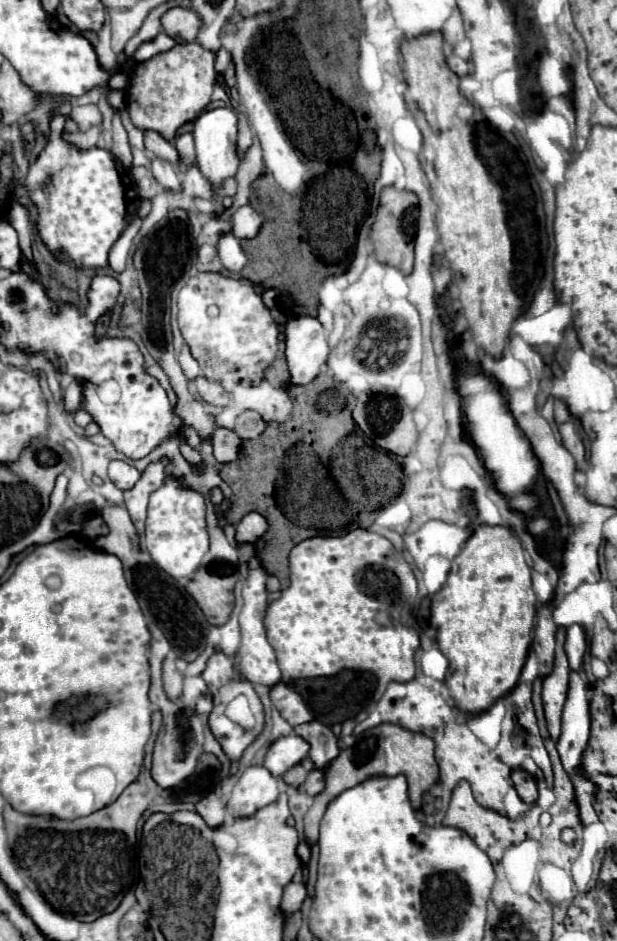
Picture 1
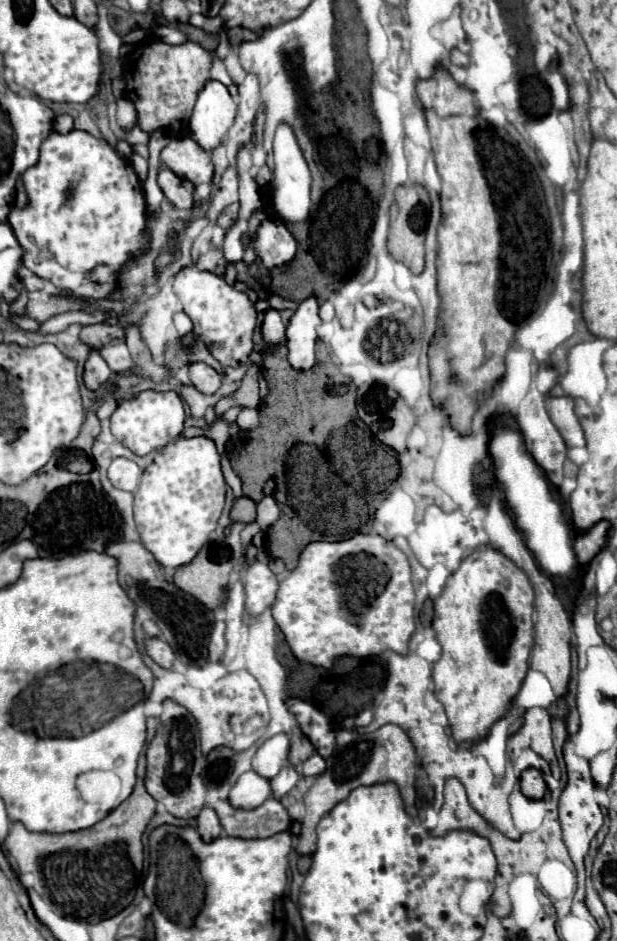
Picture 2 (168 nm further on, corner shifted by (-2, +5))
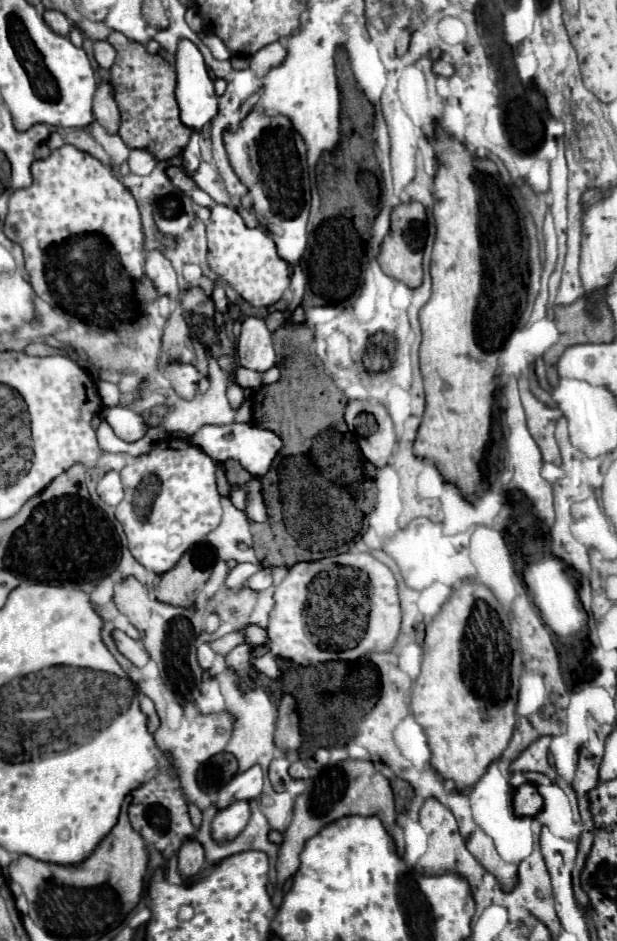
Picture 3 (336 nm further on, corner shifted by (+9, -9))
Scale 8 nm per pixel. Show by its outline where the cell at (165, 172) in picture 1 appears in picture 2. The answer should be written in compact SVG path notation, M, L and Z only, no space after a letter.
M161 168L157 182L159 182L165 198L173 206L177 206L181 210L191 210L193 208L193 190L195 190L195 186L191 182L179 178L169 168Z

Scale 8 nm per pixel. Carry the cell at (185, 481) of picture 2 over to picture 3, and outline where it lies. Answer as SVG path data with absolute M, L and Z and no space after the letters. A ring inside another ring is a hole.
M170 436L158 442L150 454L132 460L120 472L126 496L116 506L116 518L124 526L132 556L146 570L154 574L172 570L190 546L202 542L220 524L222 508L216 490L216 466L218 462L202 448ZM140 488L152 494L148 510L140 504Z

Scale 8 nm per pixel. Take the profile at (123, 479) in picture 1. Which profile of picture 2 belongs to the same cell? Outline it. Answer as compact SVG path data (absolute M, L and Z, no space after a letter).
M115 458L109 466L109 480L119 490L135 492L139 486L139 478L141 478L141 468L133 460Z

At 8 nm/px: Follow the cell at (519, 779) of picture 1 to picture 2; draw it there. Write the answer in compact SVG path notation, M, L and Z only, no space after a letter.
M529 768L521 774L521 792L527 796L527 798L533 798L533 800L541 800L547 792L547 784L541 776L539 770L535 768Z

